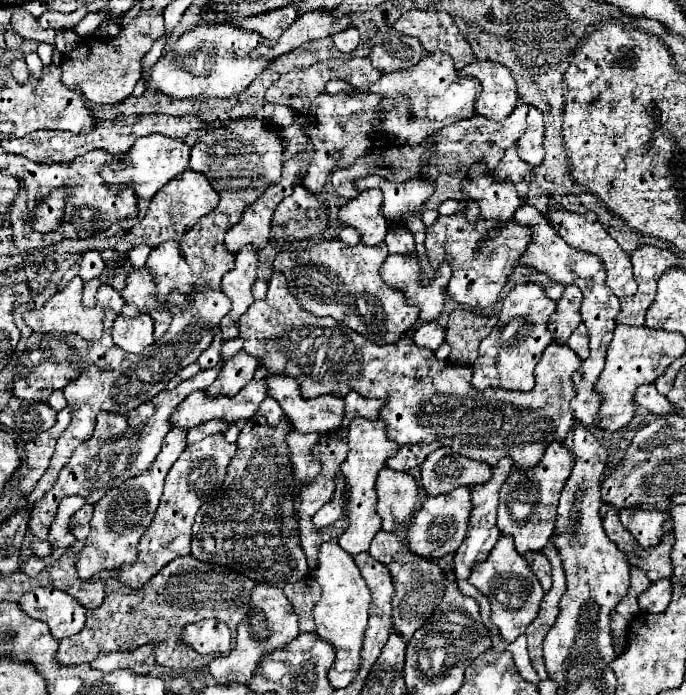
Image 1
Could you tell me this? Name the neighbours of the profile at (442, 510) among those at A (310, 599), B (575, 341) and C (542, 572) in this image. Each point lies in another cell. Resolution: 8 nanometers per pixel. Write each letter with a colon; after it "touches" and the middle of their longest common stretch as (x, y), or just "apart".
A: apart
B: apart
C: apart

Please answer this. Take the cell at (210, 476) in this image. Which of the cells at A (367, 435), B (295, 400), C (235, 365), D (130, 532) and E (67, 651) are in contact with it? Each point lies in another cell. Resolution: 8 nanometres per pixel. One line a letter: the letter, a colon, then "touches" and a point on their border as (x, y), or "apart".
A: apart
B: apart
C: apart
D: touches (154, 515)
E: touches (160, 570)

